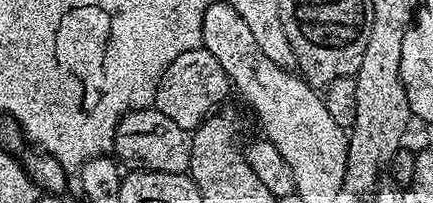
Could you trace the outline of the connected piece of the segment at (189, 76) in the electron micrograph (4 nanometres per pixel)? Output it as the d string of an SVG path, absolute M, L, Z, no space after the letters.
M199 46L192 50L184 50L184 54L180 54L180 58L176 58L176 62L172 62L172 66L168 66L164 70L164 74L158 79L158 85L154 88L153 107L157 108L158 112L164 114L165 117L172 118L172 122L176 122L176 126L193 130L215 109L213 107L220 103L226 95L231 95L231 92L231 82L216 58L209 53L209 50Z

